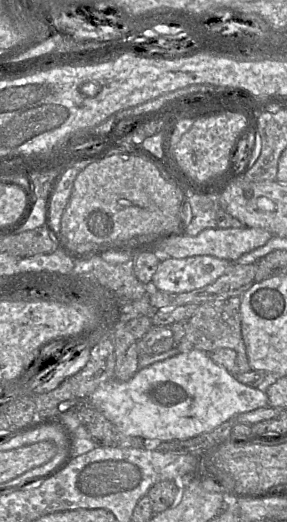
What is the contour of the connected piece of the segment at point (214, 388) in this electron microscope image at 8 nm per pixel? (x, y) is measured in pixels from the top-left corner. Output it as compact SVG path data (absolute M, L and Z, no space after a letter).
M191 350L144 367L128 381L116 378L101 383L89 396L89 405L102 413L118 430L148 440L188 439L214 430L237 415L269 405L266 392L239 382L234 374L214 362L208 352Z

